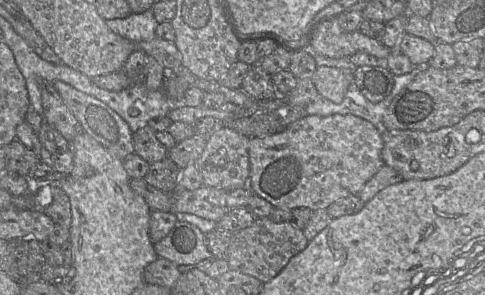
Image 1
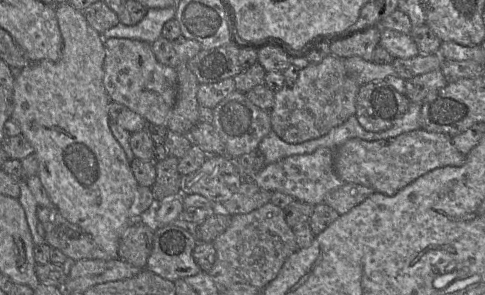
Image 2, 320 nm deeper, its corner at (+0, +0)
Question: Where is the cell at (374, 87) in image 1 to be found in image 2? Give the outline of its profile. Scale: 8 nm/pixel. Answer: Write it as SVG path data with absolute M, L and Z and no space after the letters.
M385 80L372 81L360 87L356 112L360 125L370 132L389 129L408 110L410 100Z

